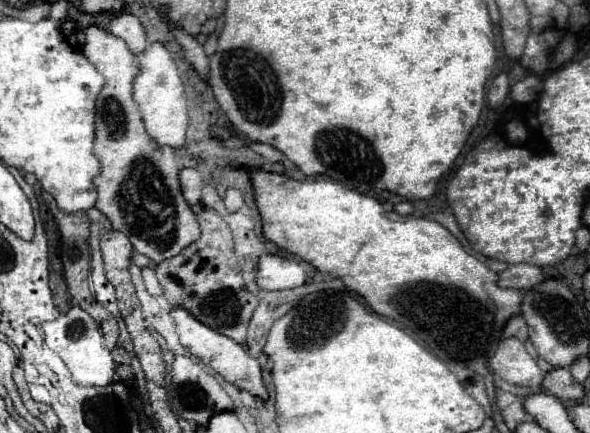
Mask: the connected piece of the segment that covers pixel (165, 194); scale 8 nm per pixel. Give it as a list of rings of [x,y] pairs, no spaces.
[[[88,26],[84,32],[86,42],[82,52],[106,78],[106,86],[96,102],[94,154],[102,162],[102,172],[94,178],[98,188],[96,208],[110,218],[114,230],[128,236],[136,252],[160,264],[200,236],[196,216],[180,192],[176,150],[158,146],[146,134],[138,104],[132,100],[132,80],[138,66],[126,42],[98,26]]]

